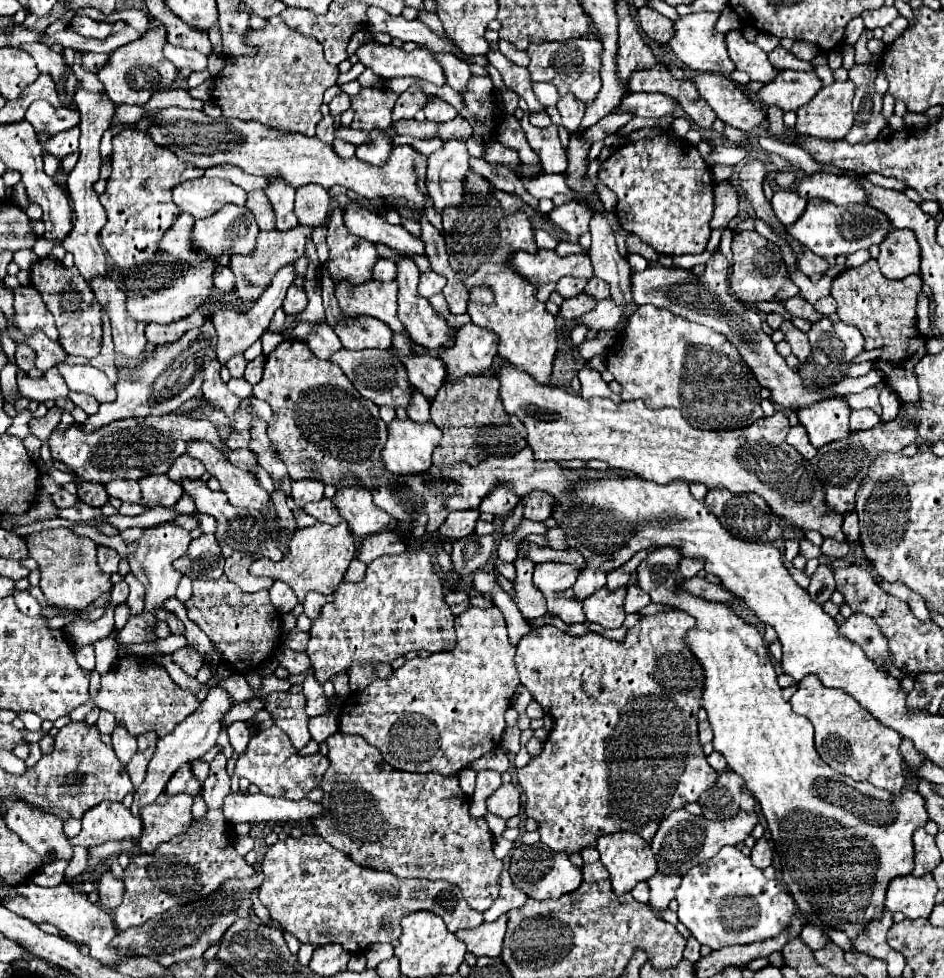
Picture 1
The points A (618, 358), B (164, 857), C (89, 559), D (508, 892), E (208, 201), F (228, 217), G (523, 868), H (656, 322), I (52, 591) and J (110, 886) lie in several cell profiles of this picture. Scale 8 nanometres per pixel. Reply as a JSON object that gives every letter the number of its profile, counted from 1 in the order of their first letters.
{"A":1,"B":2,"C":3,"D":4,"E":5,"F":6,"G":7,"H":1,"I":3,"J":8}

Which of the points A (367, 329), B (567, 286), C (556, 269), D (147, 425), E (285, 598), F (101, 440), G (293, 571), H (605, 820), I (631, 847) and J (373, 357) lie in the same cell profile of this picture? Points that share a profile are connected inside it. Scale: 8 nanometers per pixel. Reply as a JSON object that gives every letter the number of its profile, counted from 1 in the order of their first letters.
{"A":1,"B":2,"C":3,"D":4,"E":5,"F":4,"G":6,"H":7,"I":8,"J":9}

